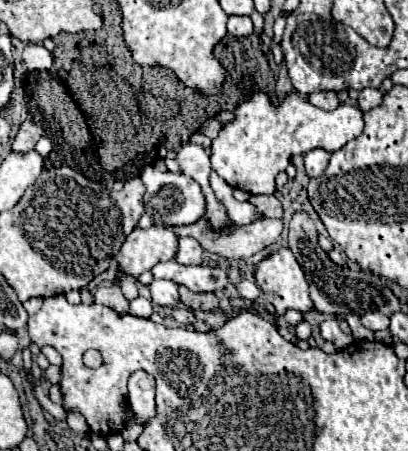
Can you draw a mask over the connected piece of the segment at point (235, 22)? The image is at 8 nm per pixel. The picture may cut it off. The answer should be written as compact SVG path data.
M230 16L228 18L228 34L230 36L250 36L252 34L252 20L248 16Z

